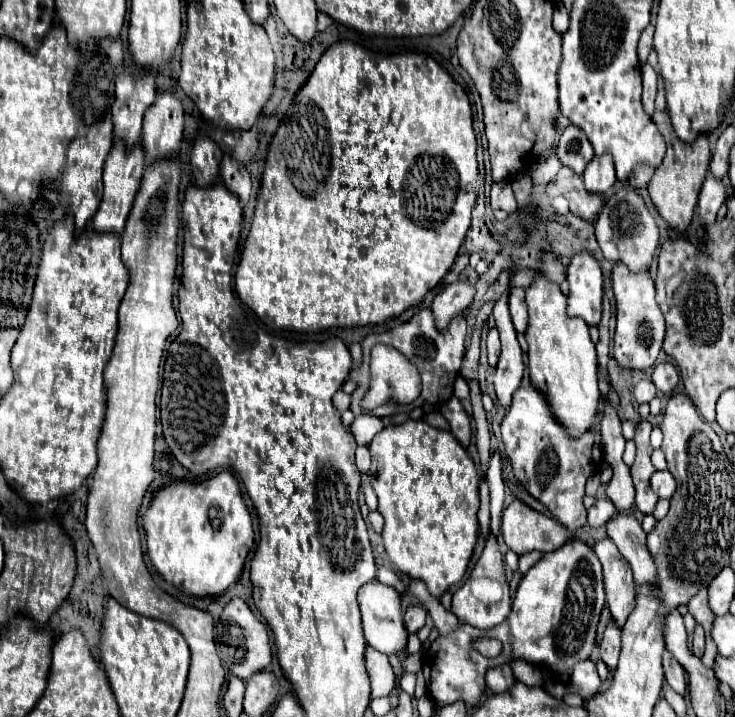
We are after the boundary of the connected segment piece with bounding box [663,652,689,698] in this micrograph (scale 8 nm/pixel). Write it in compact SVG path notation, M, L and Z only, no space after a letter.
M669 652L663 654L663 668L665 668L665 680L671 684L671 688L683 698L687 698L689 680L685 678L685 668L677 662L677 658L673 658L673 654Z

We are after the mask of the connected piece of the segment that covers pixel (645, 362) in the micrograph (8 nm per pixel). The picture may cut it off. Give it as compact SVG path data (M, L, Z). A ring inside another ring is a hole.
M623 262L613 264L613 292L617 304L617 328L615 328L615 346L613 356L623 368L645 370L655 364L657 354L661 352L665 322L663 314L655 302L655 282L649 270L631 272Z

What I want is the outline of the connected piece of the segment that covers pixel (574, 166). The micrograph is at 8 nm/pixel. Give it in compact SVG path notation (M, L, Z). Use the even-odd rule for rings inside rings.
M567 126L559 138L559 160L563 166L569 166L577 174L583 174L585 166L595 156L591 142L577 126Z

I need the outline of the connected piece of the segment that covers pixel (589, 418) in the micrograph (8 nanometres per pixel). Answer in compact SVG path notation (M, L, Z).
M543 272L533 274L531 286L525 290L529 324L525 338L529 344L529 376L531 382L547 394L557 420L571 436L581 436L593 426L597 412L597 358L595 344L589 336L589 326L581 318L569 318L565 306L567 296L557 282L551 282Z

